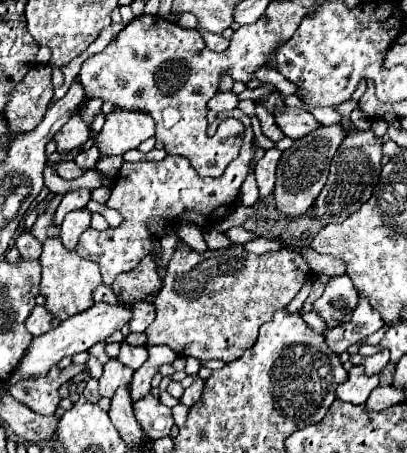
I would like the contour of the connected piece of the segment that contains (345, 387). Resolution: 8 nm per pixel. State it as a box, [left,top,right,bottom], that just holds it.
[337,367,379,405]

